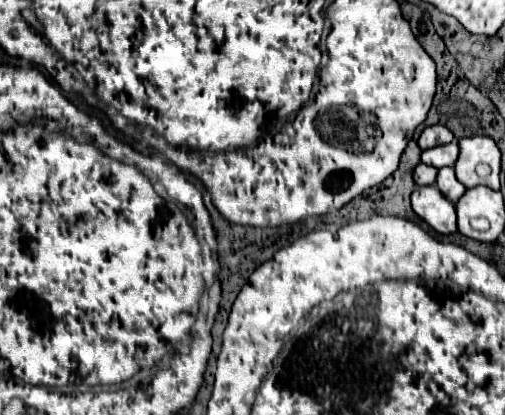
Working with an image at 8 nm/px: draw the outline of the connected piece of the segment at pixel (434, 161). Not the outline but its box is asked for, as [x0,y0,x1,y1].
[422,140,458,168]

